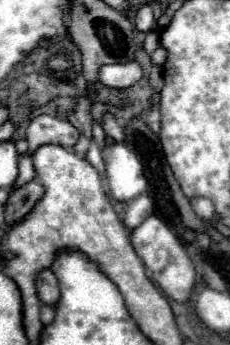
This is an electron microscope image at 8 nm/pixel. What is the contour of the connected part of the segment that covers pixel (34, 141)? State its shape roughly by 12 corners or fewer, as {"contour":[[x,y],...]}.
{"contour":[[40,114],[26,128],[28,152],[44,144],[74,148],[80,132]]}

